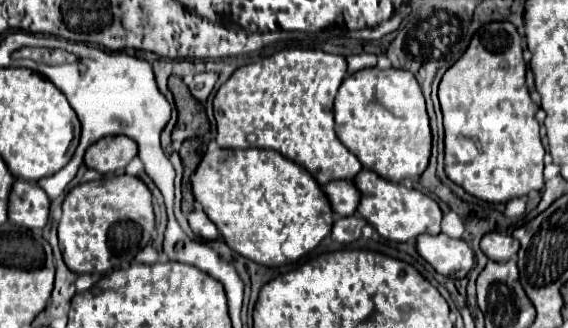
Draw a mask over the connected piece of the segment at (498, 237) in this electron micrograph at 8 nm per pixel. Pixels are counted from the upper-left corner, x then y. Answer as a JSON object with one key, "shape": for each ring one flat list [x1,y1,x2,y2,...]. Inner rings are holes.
{"shape":[[487,233,481,239,481,251,493,259,493,261,509,261,517,257,519,251,519,243,517,239,509,237,509,235,501,235,501,233]]}

